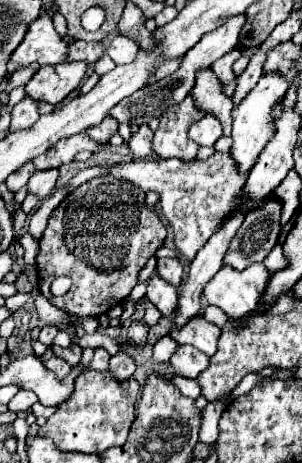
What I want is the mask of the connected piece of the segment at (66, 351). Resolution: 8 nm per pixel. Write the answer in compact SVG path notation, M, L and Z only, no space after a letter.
M52 344L52 352L54 352L54 356L64 358L70 366L76 366L80 362L80 356L82 356L82 348L78 344L72 344L68 348L60 348L60 346Z

